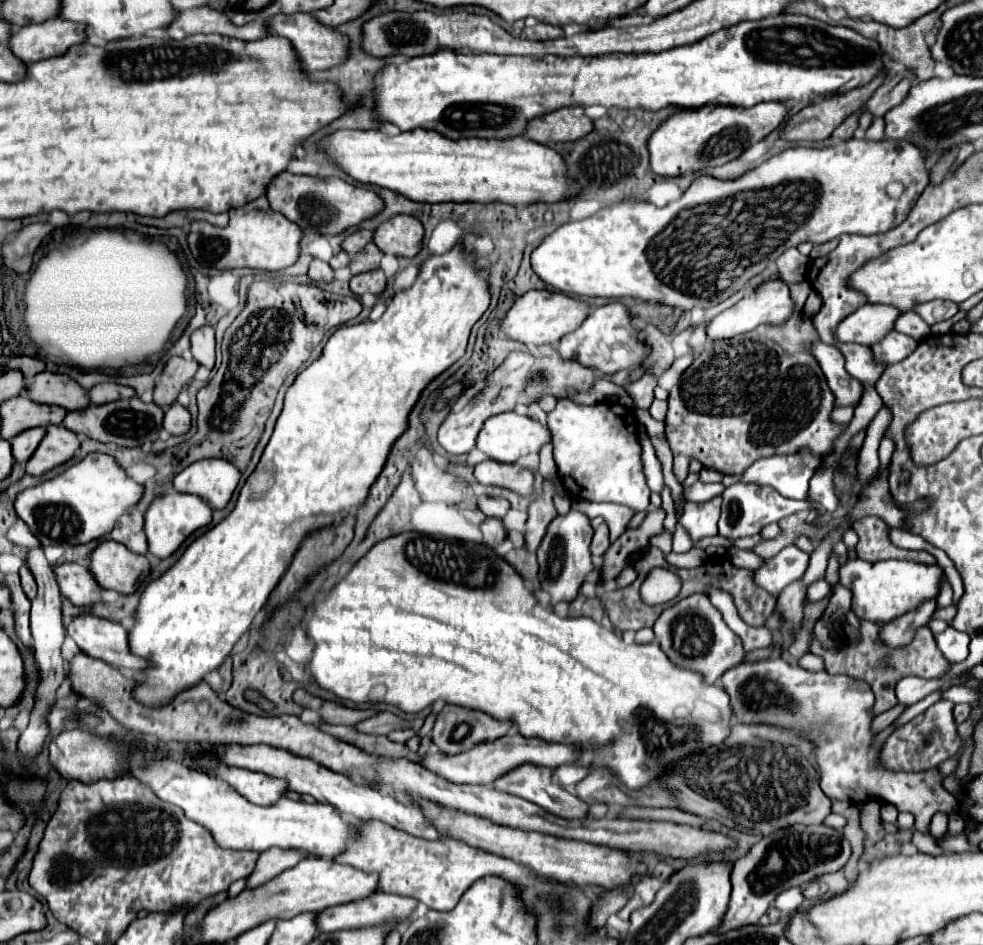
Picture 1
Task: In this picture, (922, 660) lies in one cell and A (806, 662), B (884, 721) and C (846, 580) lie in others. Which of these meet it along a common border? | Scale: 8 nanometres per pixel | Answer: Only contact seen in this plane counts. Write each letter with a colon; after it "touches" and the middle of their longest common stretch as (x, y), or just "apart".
A: touches (820, 656)
B: touches (886, 710)
C: touches (871, 621)

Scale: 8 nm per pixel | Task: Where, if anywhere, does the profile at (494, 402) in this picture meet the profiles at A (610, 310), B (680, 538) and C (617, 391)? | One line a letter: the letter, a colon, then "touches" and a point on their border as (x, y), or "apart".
A: touches (579, 362)
B: apart
C: touches (589, 388)

